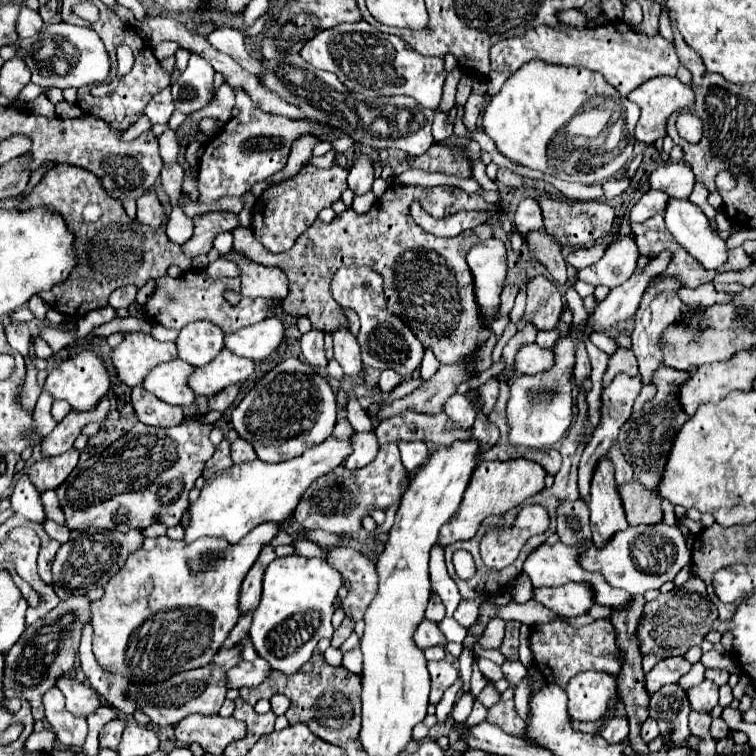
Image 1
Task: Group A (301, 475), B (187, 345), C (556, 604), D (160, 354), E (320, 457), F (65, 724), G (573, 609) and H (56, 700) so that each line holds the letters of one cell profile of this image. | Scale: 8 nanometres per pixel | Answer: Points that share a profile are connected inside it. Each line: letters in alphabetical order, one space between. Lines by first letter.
A E
B
C G
D
F H

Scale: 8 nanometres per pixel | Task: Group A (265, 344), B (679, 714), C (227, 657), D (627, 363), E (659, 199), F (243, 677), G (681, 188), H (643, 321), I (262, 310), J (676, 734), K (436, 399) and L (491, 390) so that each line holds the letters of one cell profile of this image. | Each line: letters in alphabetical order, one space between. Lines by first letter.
A
B J
C
D
E
F
G
H
I
K
L

